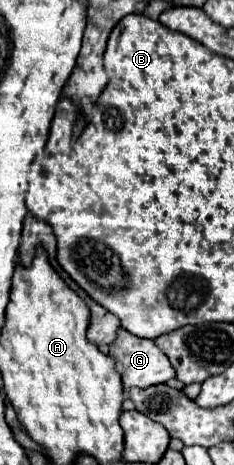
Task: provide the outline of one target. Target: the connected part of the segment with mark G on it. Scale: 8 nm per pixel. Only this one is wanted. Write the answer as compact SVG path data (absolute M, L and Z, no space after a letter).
M119 329L117 339L109 347L109 355L117 361L125 391L131 387L147 389L175 377L167 355L151 339L139 339L125 329Z

